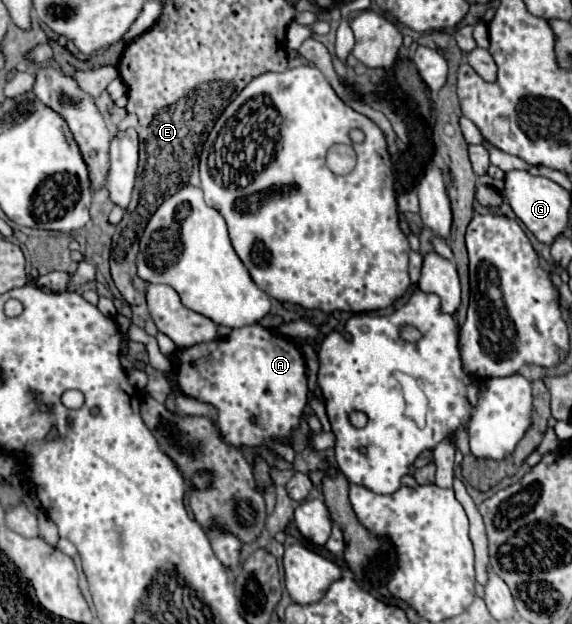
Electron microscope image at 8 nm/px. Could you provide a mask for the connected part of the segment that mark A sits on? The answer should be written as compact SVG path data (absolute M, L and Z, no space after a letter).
M254 323L248 327L234 329L226 339L216 339L210 343L182 349L176 355L174 365L178 367L178 385L188 397L216 405L216 423L228 445L272 445L274 437L288 439L290 431L298 427L298 421L306 407L306 375L304 357L294 341L274 335L270 329Z

